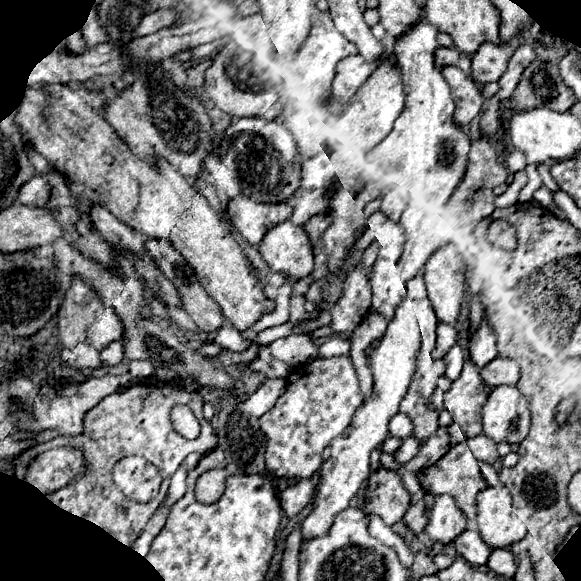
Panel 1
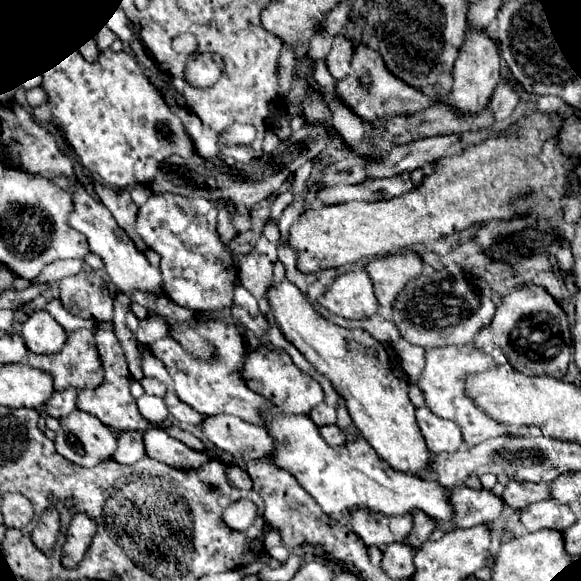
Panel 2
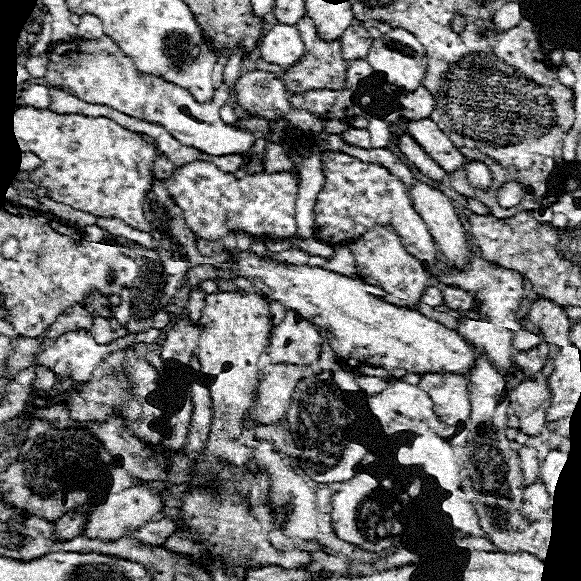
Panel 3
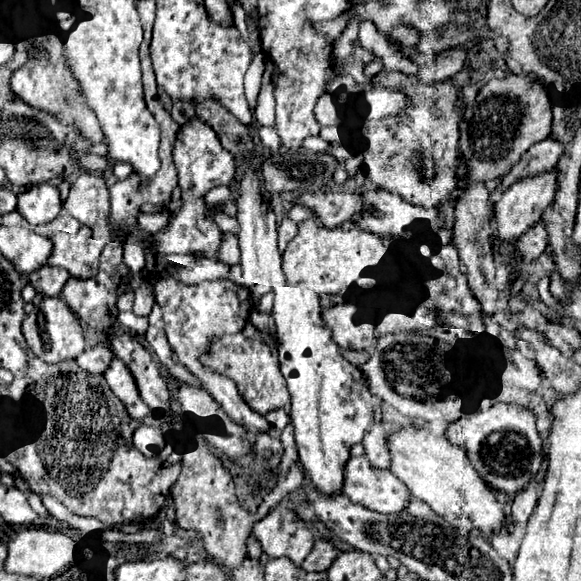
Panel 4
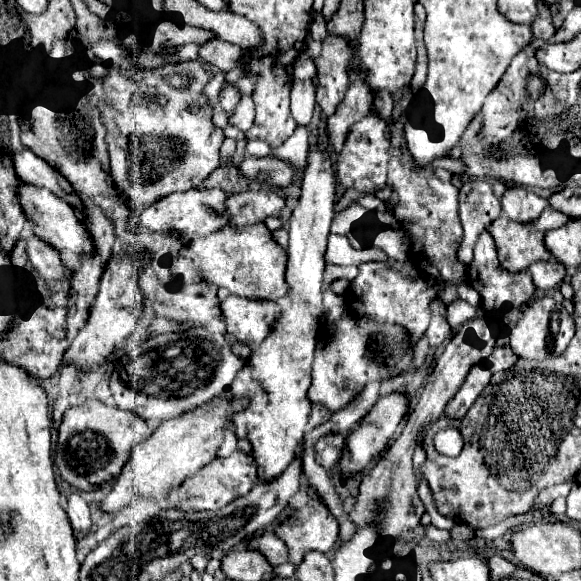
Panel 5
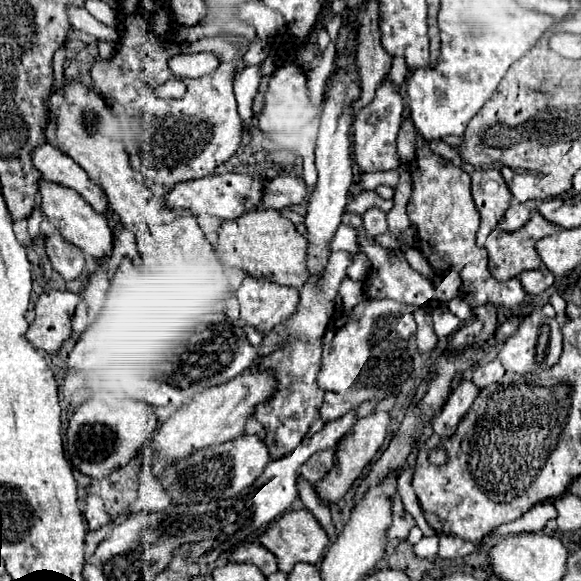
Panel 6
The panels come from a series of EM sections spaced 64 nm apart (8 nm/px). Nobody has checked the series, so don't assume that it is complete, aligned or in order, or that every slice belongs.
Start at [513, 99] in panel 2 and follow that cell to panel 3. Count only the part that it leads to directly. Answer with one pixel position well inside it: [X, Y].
[154, 533]

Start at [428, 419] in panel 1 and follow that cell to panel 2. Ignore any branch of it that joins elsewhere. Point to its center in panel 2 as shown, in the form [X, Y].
[214, 388]

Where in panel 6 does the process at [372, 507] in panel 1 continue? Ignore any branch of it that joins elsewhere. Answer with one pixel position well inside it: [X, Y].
[489, 194]

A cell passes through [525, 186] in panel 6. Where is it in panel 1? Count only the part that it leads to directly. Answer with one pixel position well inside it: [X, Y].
[447, 520]

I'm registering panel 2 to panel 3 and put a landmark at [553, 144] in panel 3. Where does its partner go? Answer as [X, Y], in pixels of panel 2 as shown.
[205, 570]

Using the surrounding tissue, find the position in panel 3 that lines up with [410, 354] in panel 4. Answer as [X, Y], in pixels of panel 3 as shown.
[309, 401]

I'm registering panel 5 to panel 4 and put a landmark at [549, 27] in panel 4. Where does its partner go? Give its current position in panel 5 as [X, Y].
[15, 30]

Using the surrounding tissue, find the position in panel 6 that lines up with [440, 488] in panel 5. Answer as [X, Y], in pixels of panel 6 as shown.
[429, 500]

